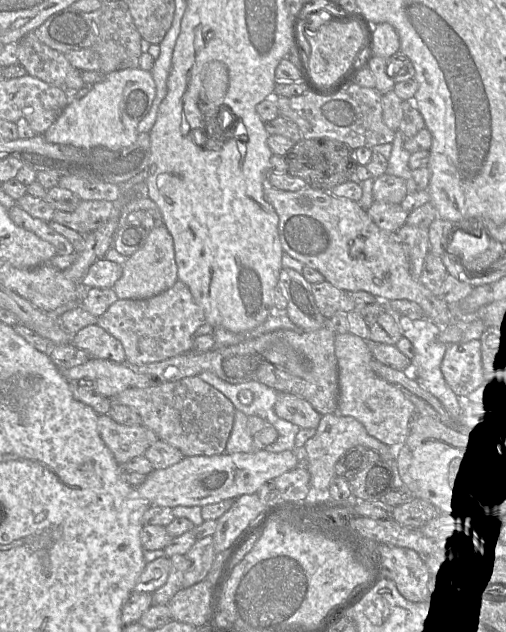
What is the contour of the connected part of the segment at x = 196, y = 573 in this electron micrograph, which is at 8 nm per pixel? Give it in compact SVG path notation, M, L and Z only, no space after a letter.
M213 536L197 540L186 554L189 567L186 570L182 588L188 588L206 579L215 559Z

